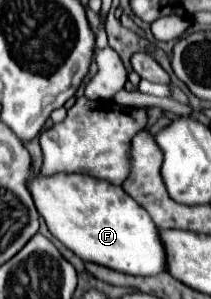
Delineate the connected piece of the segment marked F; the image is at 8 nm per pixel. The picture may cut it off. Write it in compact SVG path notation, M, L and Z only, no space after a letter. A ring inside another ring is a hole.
M39 173L27 179L27 187L49 231L83 261L143 277L165 271L167 255L159 239L159 229L147 211L133 203L121 187L81 173Z

